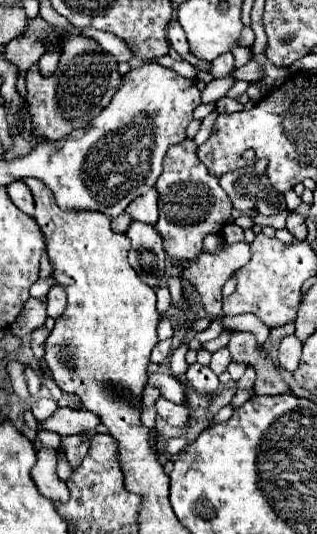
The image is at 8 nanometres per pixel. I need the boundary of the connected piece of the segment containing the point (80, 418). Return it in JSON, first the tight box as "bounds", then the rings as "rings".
{"bounds":[39,407,99,437],"rings":[[[65,407],[65,409],[57,409],[49,419],[41,421],[39,429],[47,429],[47,431],[53,431],[53,433],[65,437],[65,435],[73,435],[79,431],[95,429],[97,423],[99,423],[99,419],[91,411],[87,411],[87,409],[73,411],[73,409]]]}

